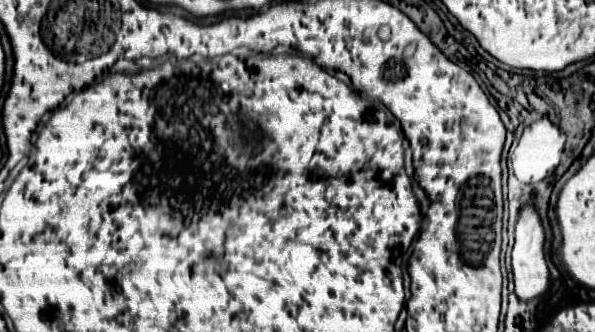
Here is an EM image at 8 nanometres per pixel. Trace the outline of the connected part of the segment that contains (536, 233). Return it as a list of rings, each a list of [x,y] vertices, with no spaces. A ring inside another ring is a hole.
[[[532,203],[522,205],[520,215],[518,215],[518,223],[516,223],[516,243],[512,249],[514,293],[522,303],[528,303],[528,301],[540,297],[550,287],[550,269],[548,269],[546,255],[544,255],[544,241],[546,241],[546,233],[544,233],[542,219],[540,219],[536,205],[532,205]]]

